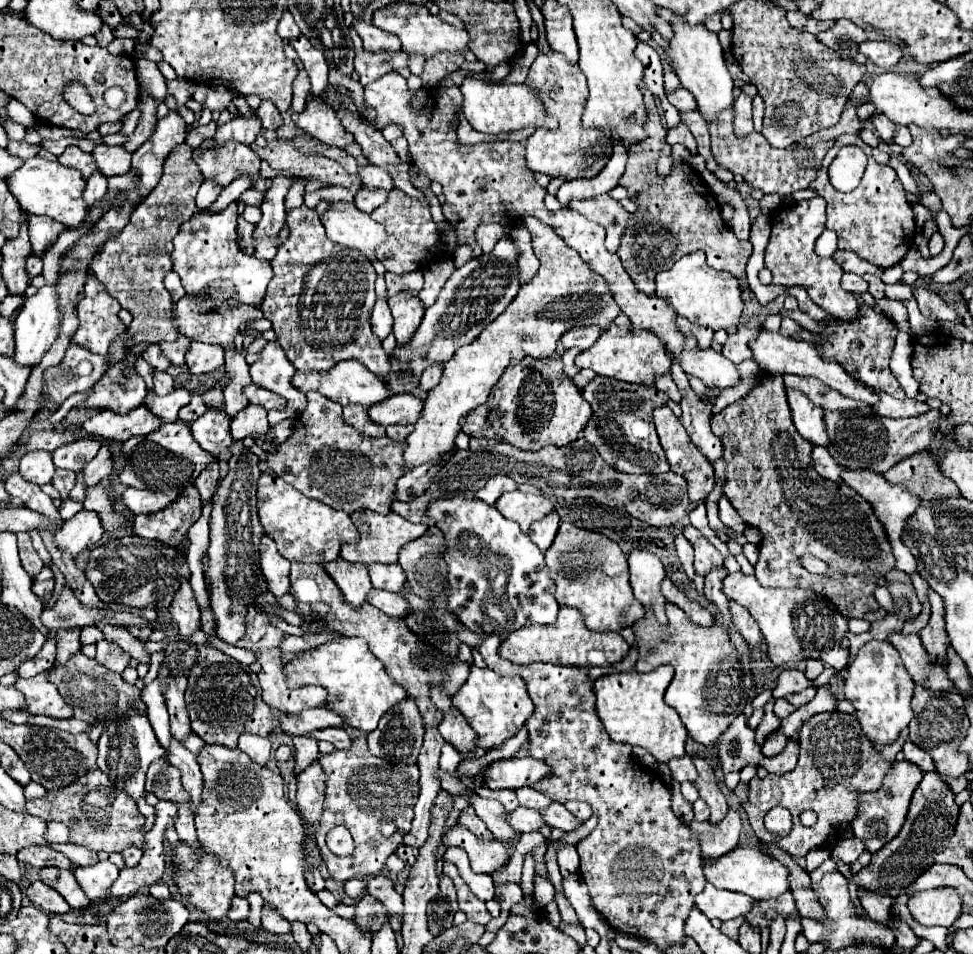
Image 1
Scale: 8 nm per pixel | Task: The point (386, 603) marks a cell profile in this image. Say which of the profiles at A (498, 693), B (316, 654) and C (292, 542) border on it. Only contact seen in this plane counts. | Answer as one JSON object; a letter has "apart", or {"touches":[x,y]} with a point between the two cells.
{"A":"apart","B":"apart","C":"apart"}

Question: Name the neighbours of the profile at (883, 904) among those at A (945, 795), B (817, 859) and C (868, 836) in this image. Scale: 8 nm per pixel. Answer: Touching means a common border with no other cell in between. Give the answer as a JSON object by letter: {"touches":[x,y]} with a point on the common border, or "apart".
{"A":{"touches":[877,892]},"B":"apart","C":"apart"}

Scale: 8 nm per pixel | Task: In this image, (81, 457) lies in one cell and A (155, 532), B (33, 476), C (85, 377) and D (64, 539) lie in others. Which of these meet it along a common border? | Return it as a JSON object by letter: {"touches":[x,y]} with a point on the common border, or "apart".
{"A":"apart","B":{"touches":[53,461]},"C":"apart","D":"apart"}

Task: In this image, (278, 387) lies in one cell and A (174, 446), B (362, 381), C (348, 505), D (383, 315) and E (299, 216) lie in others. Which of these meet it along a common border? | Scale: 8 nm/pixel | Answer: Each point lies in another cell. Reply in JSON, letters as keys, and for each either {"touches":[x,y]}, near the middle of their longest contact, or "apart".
{"A":"apart","B":{"touches":[296,386]},"C":{"touches":[305,405]},"D":"apart","E":{"touches":[285,354]}}

